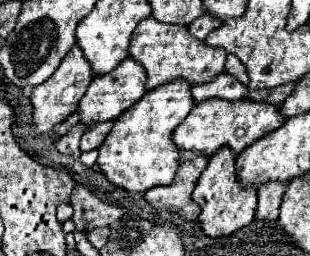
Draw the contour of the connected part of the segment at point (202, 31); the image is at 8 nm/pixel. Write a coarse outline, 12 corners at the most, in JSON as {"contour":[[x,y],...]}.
{"contour":[[202,16],[190,24],[190,32],[204,40],[218,20],[212,16]]}

